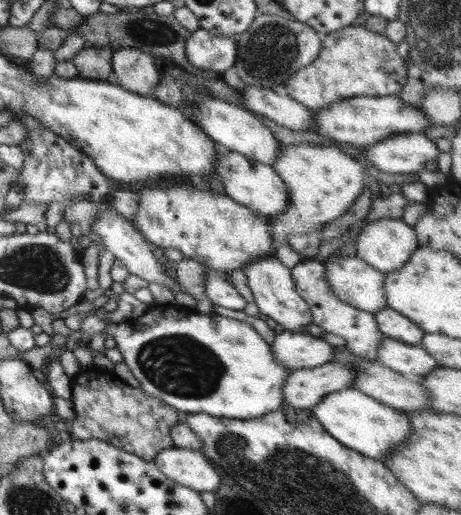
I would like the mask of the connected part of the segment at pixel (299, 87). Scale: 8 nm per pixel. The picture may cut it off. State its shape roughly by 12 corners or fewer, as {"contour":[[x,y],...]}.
{"contour":[[354,23],[285,84],[309,109],[407,88],[406,60]]}

